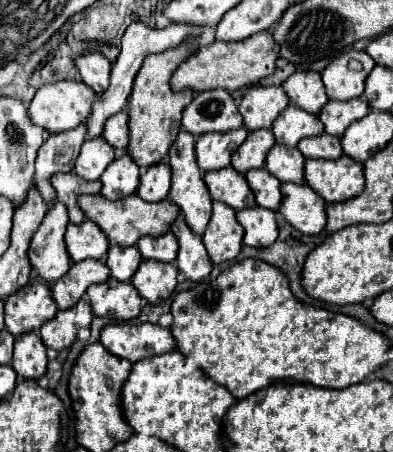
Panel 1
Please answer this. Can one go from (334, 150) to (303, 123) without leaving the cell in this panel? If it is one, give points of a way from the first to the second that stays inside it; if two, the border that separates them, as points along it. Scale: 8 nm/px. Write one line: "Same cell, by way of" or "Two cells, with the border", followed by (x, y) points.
Two cells, with the border (297, 147), (301, 140), (304, 140), (305, 138), (320, 136), (324, 133)

